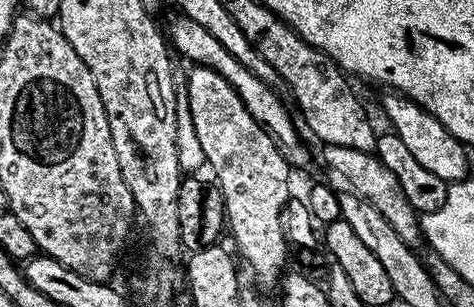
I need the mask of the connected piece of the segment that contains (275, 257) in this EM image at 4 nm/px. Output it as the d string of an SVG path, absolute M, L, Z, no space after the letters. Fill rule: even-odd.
M199 65L191 70L194 71L186 78L184 102L190 105L194 138L203 156L210 161L213 177L222 189L228 234L234 237L240 258L242 253L243 260L250 265L248 270L253 281L262 288L277 287L287 269L288 247L280 216L292 197L292 167L279 152L278 143L270 139L268 132L264 132L256 120L252 120L252 112L244 108L244 100L240 100L236 88L232 88L220 72Z

